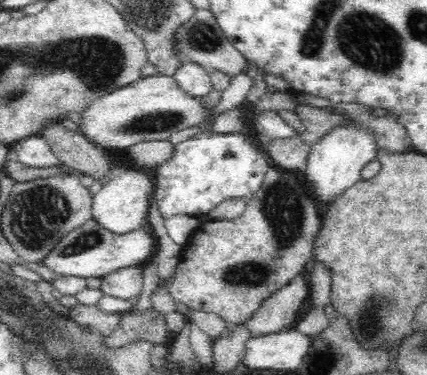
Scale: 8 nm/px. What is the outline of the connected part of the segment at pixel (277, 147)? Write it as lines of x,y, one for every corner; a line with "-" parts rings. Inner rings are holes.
295,133
292,136
271,138
267,152
277,166
304,173
311,148
303,141
301,134

